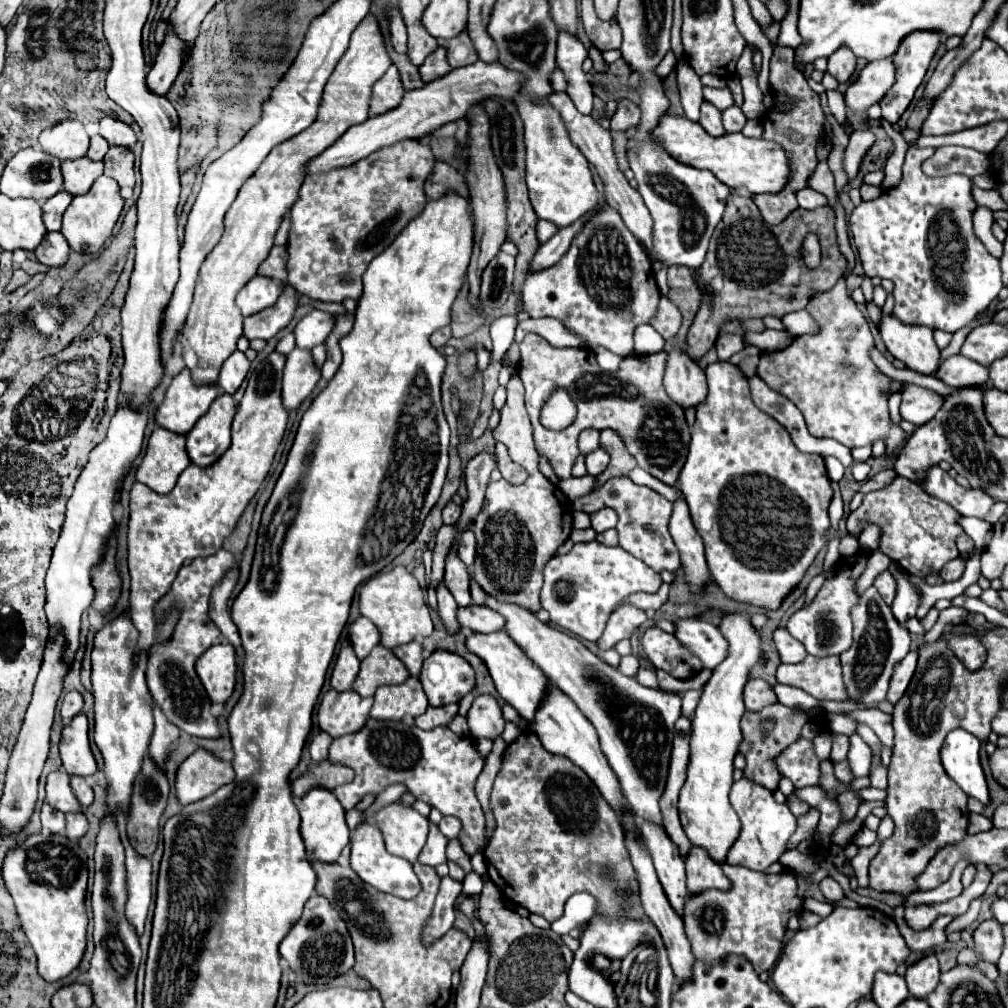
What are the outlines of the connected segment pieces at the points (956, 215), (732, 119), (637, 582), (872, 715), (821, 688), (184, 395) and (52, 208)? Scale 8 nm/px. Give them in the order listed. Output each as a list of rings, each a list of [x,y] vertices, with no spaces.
[[[908,148],[900,184],[884,192],[884,196],[856,206],[850,216],[850,230],[858,256],[862,256],[864,272],[894,282],[894,314],[904,324],[922,324],[944,332],[956,332],[976,314],[986,310],[986,306],[998,296],[1002,290],[1002,268],[1000,260],[994,258],[974,234],[972,214],[976,202],[972,198],[972,178],[966,174],[930,178],[920,170],[922,160],[930,158],[934,152],[936,148]]]
[[[730,106],[722,112],[722,120],[724,120],[724,130],[726,132],[742,132],[748,118],[738,106]]]
[[[598,540],[578,542],[564,556],[554,556],[544,566],[544,586],[540,594],[542,608],[550,612],[550,622],[578,634],[584,640],[596,642],[612,610],[630,594],[656,592],[662,584],[658,572],[642,560],[628,554],[624,548],[610,548]]]
[[[868,708],[868,710],[852,710],[848,714],[844,714],[848,718],[852,718],[856,724],[866,724],[870,726],[876,736],[880,738],[880,742],[884,746],[892,746],[892,740],[894,740],[894,732],[892,732],[892,716],[878,710],[878,708]]]
[[[806,656],[802,662],[792,664],[790,668],[780,664],[776,678],[780,684],[802,688],[819,701],[846,700],[839,656]]]
[[[184,368],[170,382],[164,402],[156,410],[156,424],[178,434],[188,434],[196,420],[206,414],[218,392],[218,384],[194,384],[190,370]]]
[[[60,190],[56,196],[48,198],[44,204],[42,204],[42,210],[44,210],[44,224],[46,228],[52,232],[52,230],[60,230],[62,226],[62,214],[64,210],[70,206],[72,202],[72,194]]]

